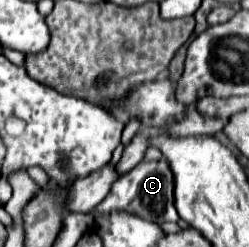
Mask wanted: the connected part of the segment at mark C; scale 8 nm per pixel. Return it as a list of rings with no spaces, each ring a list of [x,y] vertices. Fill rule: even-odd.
[[[166,159],[160,161],[142,161],[138,167],[130,169],[128,173],[120,175],[110,193],[104,197],[102,203],[96,205],[98,213],[110,213],[114,209],[136,213],[146,221],[178,221],[178,213],[174,209],[174,175]]]

